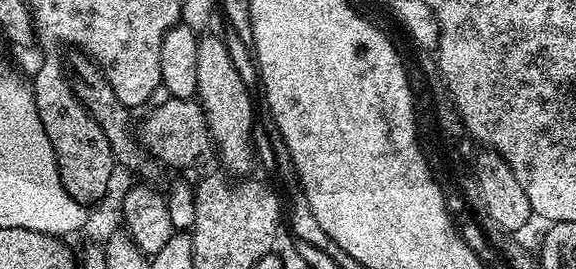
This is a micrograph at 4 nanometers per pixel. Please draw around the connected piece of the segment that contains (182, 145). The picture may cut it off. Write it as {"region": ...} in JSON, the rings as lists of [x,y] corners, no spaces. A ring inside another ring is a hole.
{"region":[[[170,97],[163,105],[158,105],[136,129],[138,142],[151,158],[163,161],[174,169],[190,169],[201,161],[206,161],[215,152],[214,140],[210,137],[208,123],[197,100]]]}

